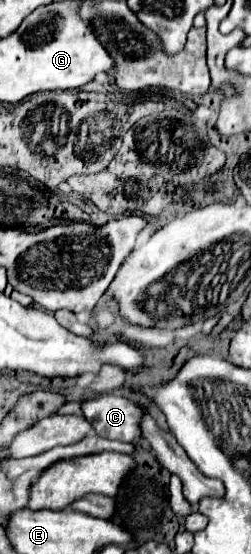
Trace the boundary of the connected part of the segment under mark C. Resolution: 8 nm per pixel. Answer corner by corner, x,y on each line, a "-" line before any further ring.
105,393
83,403
83,415
93,425
95,433
105,439
135,443
141,439
141,421
145,407
123,395

